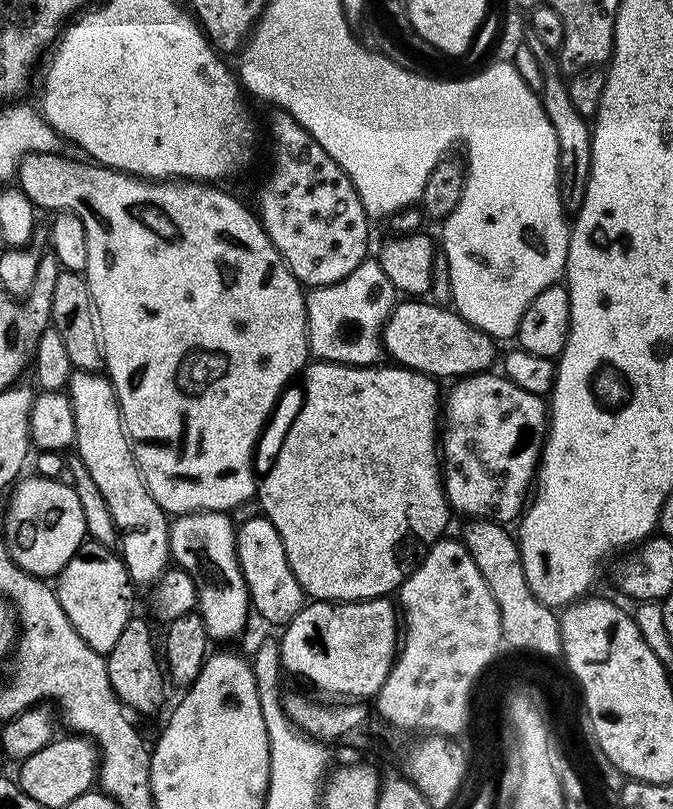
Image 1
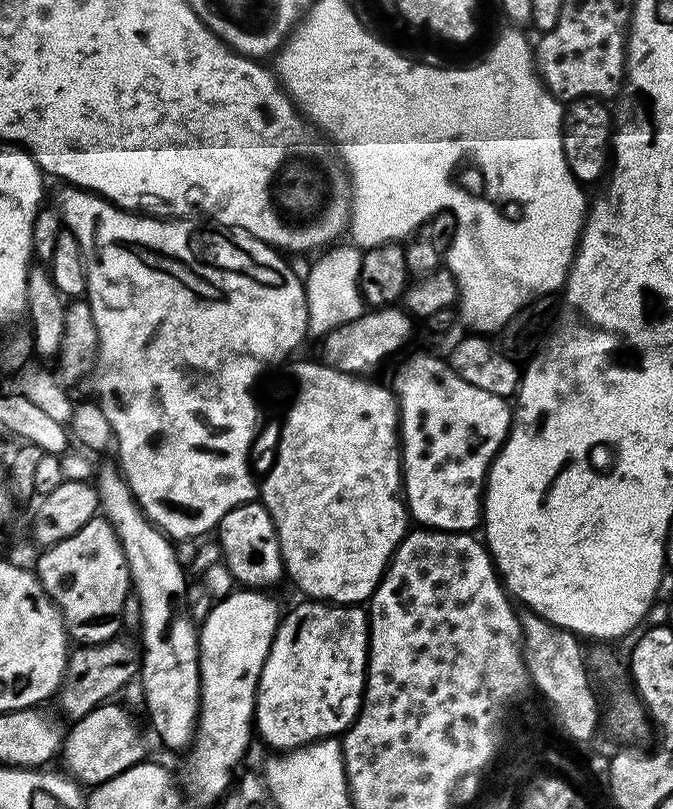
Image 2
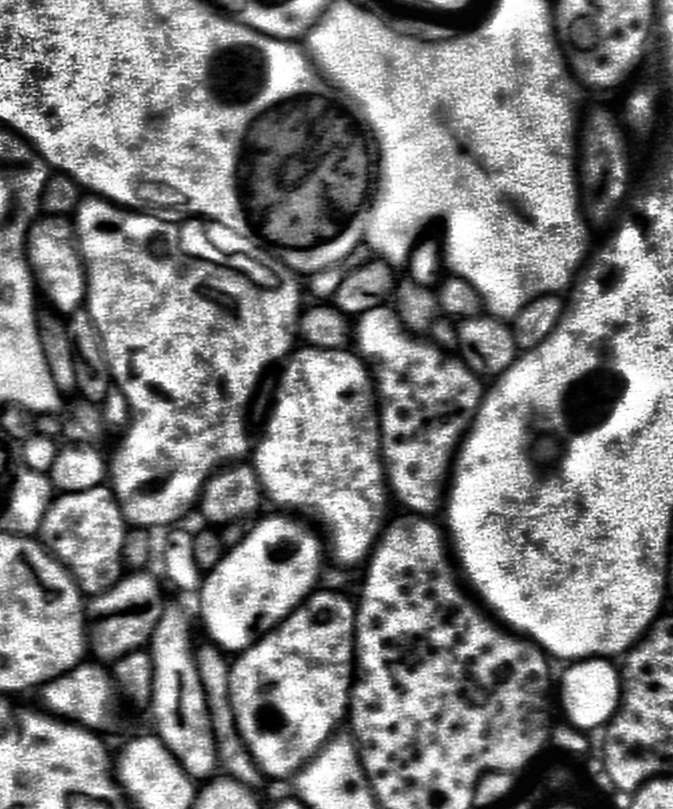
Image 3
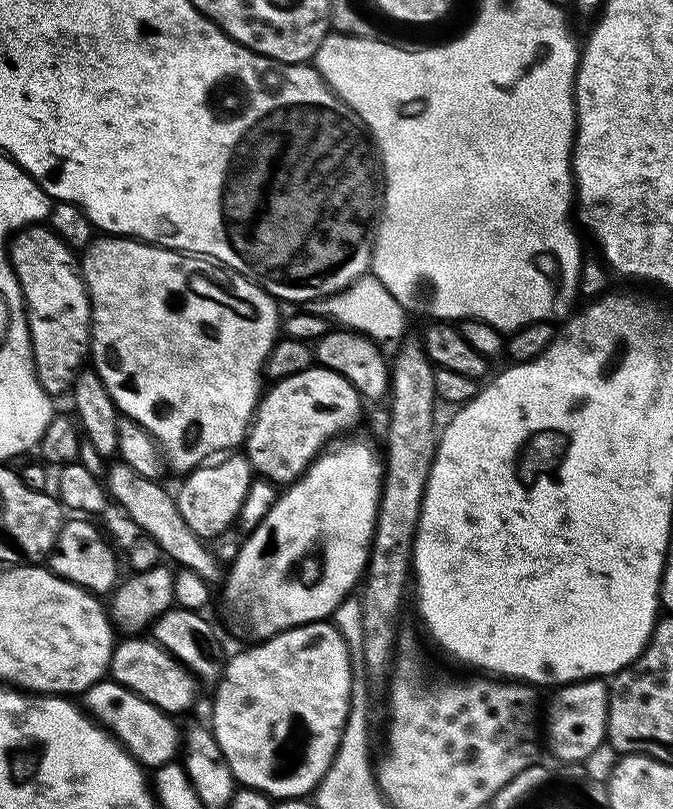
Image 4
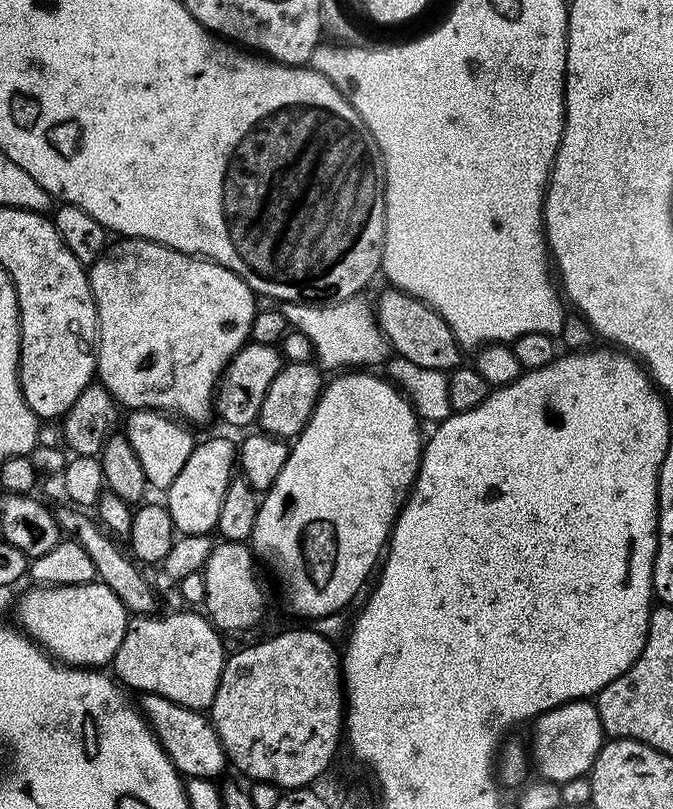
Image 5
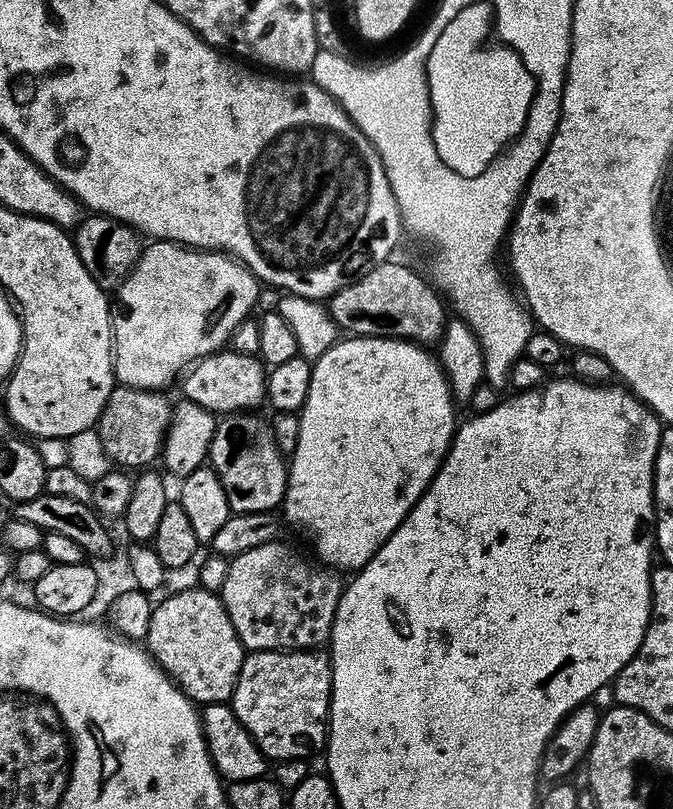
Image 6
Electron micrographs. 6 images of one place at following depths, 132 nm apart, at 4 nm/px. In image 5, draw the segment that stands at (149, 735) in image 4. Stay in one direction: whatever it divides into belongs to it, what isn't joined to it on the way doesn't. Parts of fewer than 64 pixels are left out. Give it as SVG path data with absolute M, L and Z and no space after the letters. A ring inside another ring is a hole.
M144 694L139 697L139 700L139 711L155 732L158 742L166 750L170 762L181 777L203 780L220 778L224 772L224 764L226 768L229 759L218 738L215 726L204 712L178 706L178 702L170 702L170 698L162 698L158 694Z

